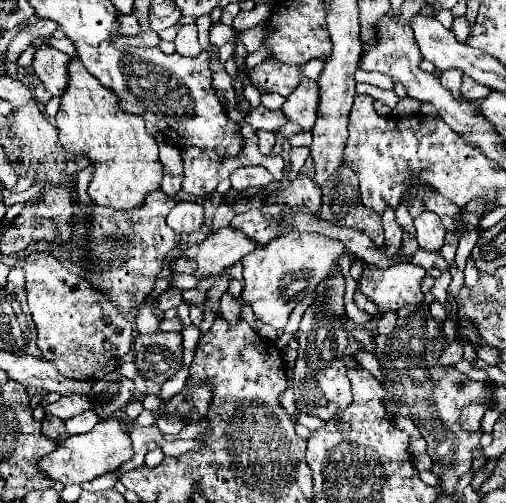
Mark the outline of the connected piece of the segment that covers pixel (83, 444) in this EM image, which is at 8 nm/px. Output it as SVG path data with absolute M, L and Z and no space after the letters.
M110 417L106 421L100 421L90 433L86 435L70 435L64 443L58 445L58 449L46 457L42 457L40 469L52 477L54 481L60 481L62 485L82 485L86 481L92 481L94 477L100 477L108 471L114 471L128 459L132 459L132 439L128 429L128 421L122 421L118 417Z

